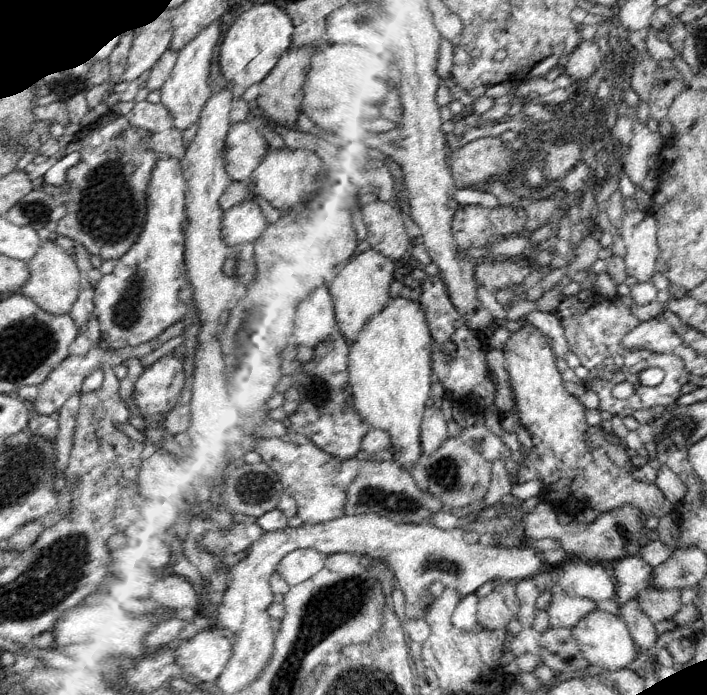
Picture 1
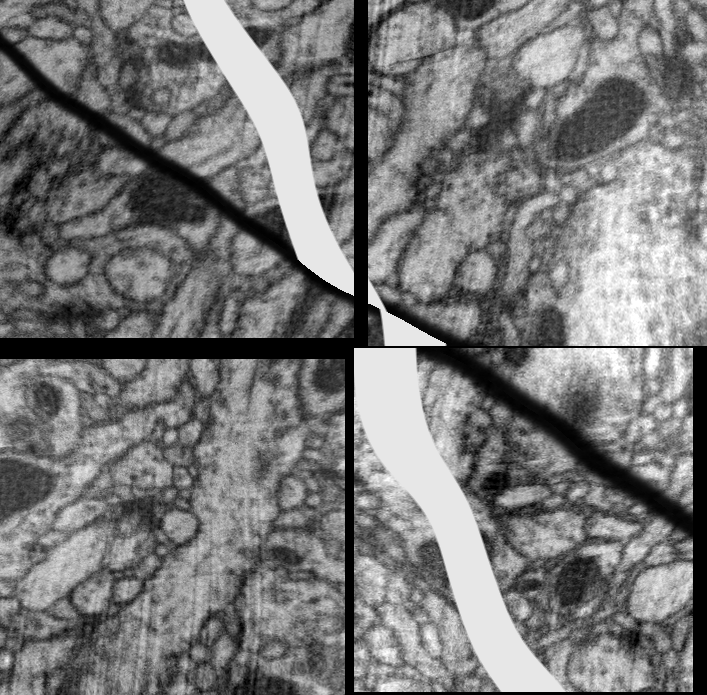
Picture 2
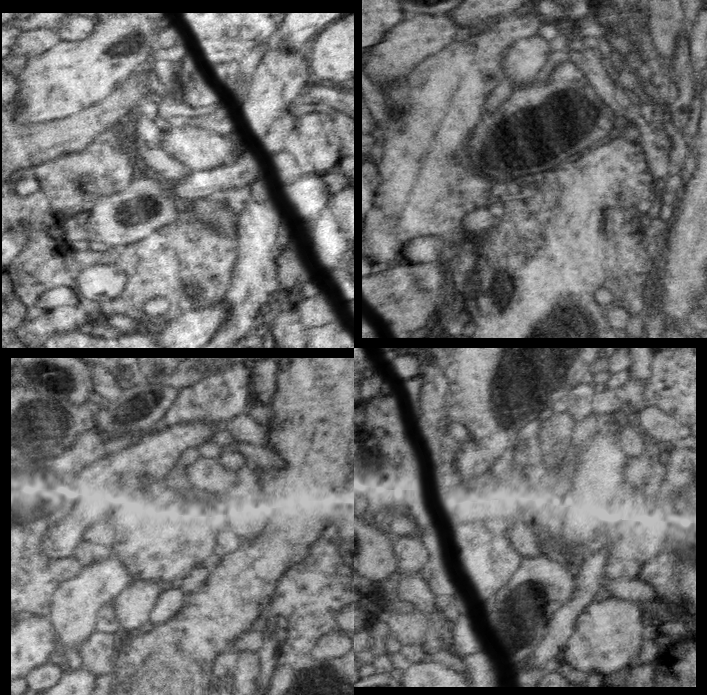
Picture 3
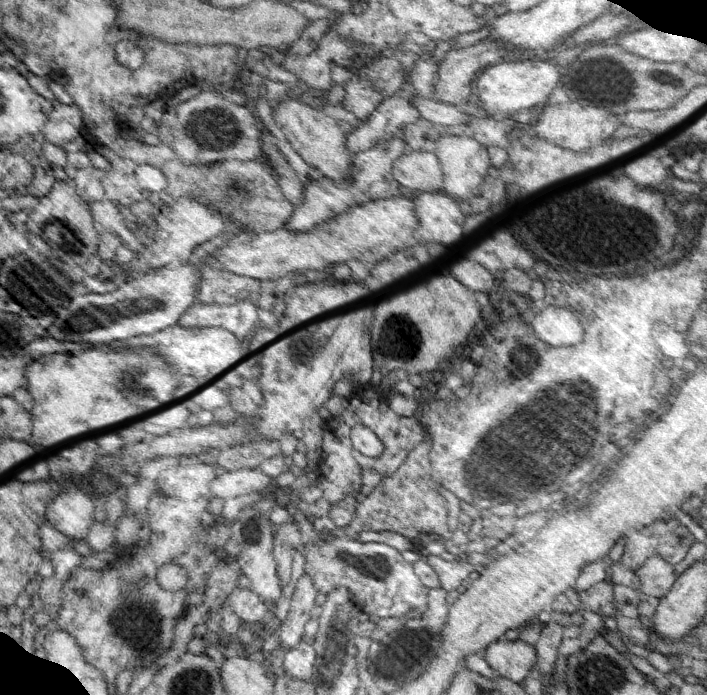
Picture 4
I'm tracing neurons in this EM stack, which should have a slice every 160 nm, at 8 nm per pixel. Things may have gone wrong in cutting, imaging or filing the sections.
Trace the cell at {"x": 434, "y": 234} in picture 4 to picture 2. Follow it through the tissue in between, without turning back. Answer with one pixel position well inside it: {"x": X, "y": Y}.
{"x": 329, "y": 173}

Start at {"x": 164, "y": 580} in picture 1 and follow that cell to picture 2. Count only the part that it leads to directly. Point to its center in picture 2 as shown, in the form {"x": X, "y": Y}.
{"x": 79, "y": 514}

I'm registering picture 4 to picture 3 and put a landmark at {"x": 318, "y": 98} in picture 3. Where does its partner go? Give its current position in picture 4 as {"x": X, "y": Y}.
{"x": 471, "y": 128}

